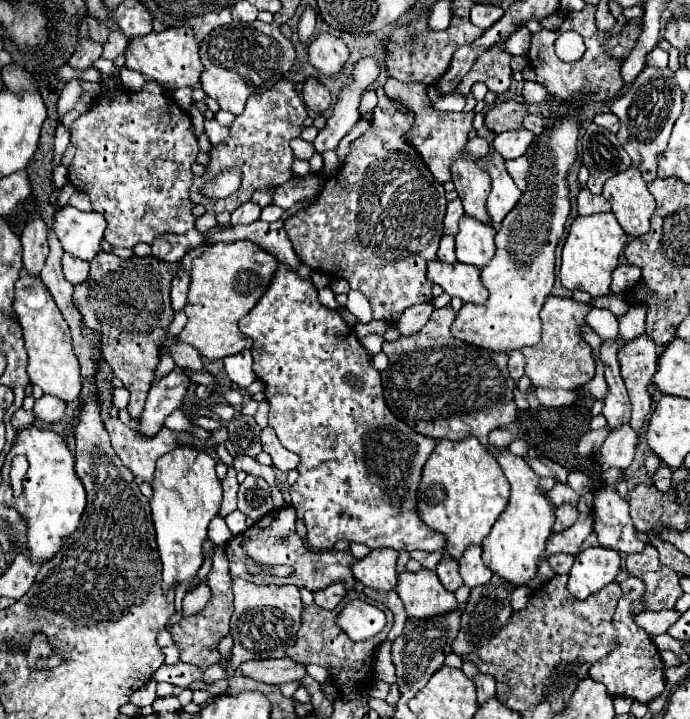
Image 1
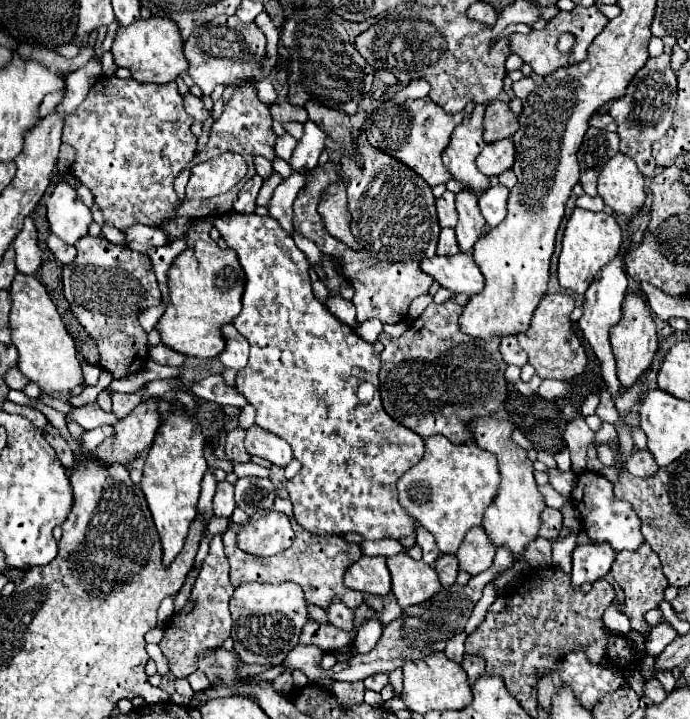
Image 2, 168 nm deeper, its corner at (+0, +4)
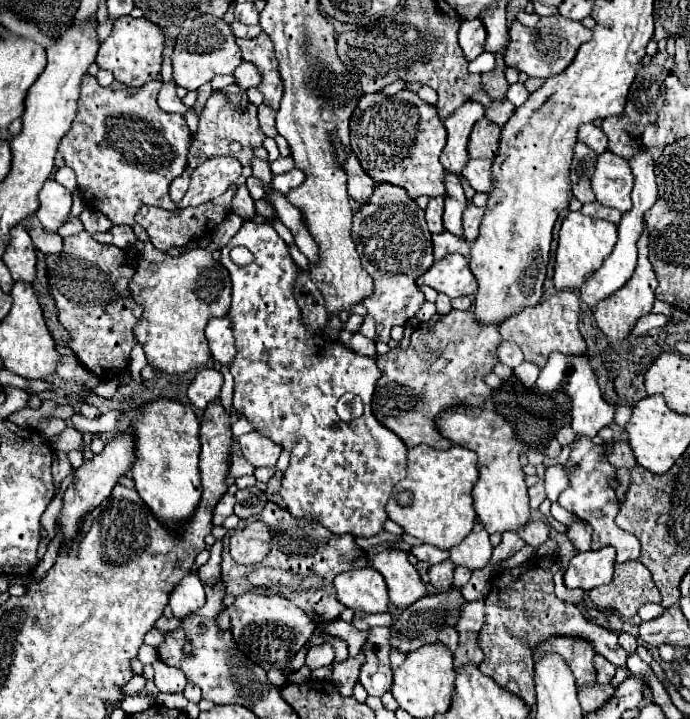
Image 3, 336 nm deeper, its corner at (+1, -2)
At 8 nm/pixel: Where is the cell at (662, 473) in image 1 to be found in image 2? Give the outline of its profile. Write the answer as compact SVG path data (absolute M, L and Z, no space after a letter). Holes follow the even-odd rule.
M635 449L627 459L625 459L625 469L635 475L635 477L651 477L659 467L655 465L653 457L649 451L639 451Z

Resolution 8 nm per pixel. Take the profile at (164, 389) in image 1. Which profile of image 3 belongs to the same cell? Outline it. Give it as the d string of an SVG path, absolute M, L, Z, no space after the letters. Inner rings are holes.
M128 429L128 431L118 433L116 437L112 437L106 443L106 447L104 447L102 453L94 455L90 461L86 461L84 465L80 465L74 471L74 481L72 481L72 485L64 493L62 513L58 515L58 521L62 523L62 531L64 531L62 541L64 539L68 541L70 537L76 535L78 525L80 525L80 519L86 513L90 513L94 507L98 507L110 495L110 491L114 489L114 485L118 483L118 479L132 469L132 463L134 461L136 461L136 441L134 441L134 431Z

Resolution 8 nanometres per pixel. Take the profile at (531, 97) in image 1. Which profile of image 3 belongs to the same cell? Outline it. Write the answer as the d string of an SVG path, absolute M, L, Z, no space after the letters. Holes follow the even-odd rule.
M514 83L514 85L510 85L510 87L508 87L508 93L506 93L508 101L510 101L514 107L520 107L520 105L528 99L528 95L530 95L530 93L524 89L522 83Z

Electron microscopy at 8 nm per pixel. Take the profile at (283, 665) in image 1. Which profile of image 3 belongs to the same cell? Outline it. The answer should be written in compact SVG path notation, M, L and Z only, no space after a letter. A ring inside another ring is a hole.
M324 643L324 645L314 645L308 649L306 653L306 665L310 669L318 669L318 667L324 667L324 665L330 665L334 661L334 651L332 651L332 645L330 643Z

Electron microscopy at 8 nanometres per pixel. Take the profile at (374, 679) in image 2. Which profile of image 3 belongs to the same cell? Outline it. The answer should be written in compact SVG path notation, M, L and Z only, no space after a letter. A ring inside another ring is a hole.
M372 627L364 641L364 665L360 671L360 683L368 691L368 695L382 697L392 685L392 669L390 669L390 643L388 629Z

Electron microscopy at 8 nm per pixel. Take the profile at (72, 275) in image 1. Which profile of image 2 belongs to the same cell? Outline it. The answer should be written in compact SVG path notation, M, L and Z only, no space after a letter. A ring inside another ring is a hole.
M49 235L49 237L47 237L47 247L51 249L51 253L53 253L63 265L73 263L73 259L75 259L75 255L77 255L77 251L75 251L73 245L61 241L61 239L55 237L55 235Z

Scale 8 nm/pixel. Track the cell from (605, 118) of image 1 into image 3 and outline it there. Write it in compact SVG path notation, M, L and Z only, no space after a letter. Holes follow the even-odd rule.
M582 125L578 129L578 139L598 153L604 153L608 149L608 137L604 137L604 131L598 125Z

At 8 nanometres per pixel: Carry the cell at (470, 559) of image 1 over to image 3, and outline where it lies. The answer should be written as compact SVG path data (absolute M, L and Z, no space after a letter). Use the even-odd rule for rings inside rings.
M476 521L470 535L456 547L450 549L450 561L454 565L468 567L470 571L484 569L490 563L492 557L492 545L488 539L488 533L480 521Z

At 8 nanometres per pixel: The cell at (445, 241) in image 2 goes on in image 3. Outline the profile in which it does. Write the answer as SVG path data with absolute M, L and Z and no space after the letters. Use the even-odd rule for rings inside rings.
M448 231L432 235L432 243L434 243L434 259L440 261L450 253L460 253L464 257L468 257L470 253L470 243L466 239L460 239Z

